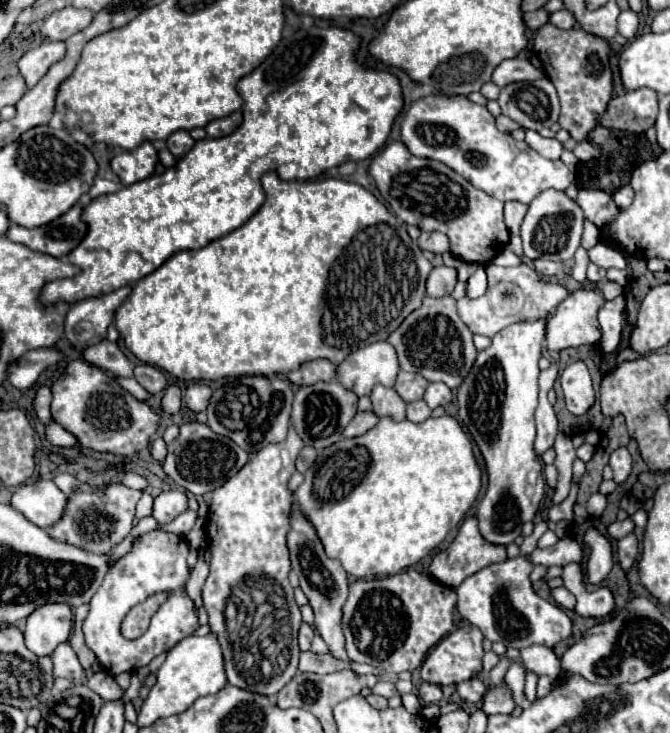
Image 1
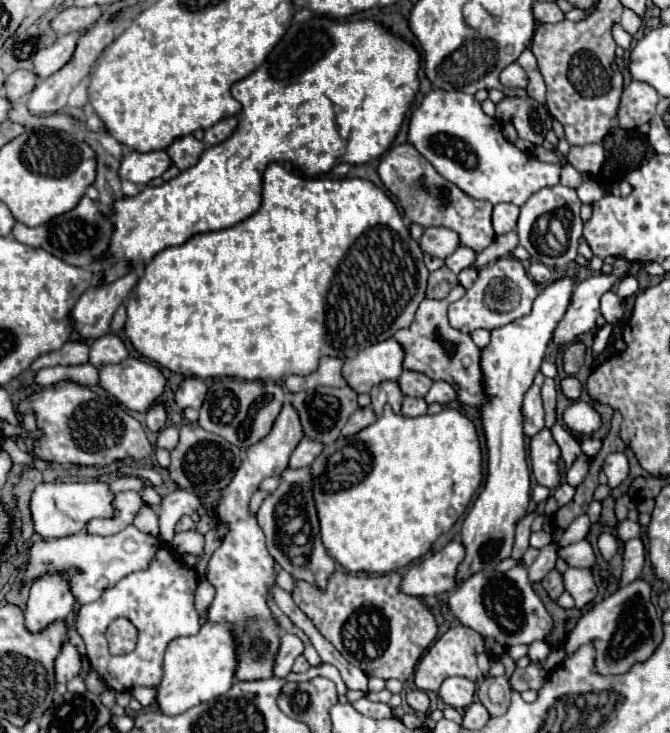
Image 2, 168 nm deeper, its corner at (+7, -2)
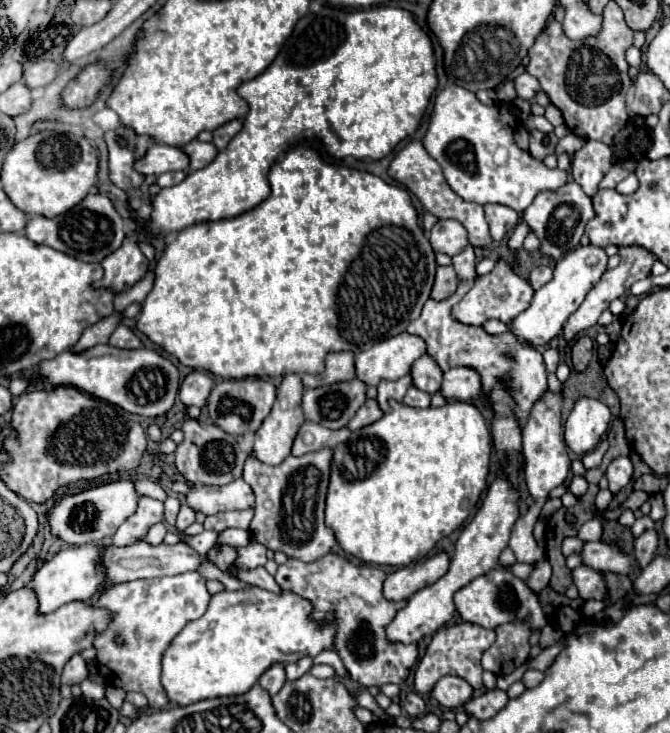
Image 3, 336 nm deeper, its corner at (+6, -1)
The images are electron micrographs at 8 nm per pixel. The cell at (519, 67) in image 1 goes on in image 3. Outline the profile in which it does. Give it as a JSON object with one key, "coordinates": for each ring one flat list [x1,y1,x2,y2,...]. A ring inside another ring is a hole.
{"coordinates":[[523,73,515,79,515,89,517,89,517,97,523,101,533,101,535,95,541,91,541,85,537,83,537,79,529,73]]}

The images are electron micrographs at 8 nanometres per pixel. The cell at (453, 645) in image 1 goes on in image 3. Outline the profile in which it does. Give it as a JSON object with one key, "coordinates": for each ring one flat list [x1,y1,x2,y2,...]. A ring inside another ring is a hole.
{"coordinates":[[453,623,453,625,445,625,441,627,431,643,427,645,425,655,421,657,417,669,415,669,415,691,419,695,429,695,435,681,439,681,445,675,457,675,461,679,467,679,467,683,479,693,483,691,483,683,481,683,481,655,485,649,489,649,495,641,495,633,489,629,483,629,479,625,473,623]]}

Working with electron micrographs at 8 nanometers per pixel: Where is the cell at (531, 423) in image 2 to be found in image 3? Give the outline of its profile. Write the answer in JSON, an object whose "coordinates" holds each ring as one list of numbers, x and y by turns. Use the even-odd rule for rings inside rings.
{"coordinates":[[471,245,463,253,453,257,453,267,459,275,459,287,457,287,455,295,449,299,443,299,443,301,429,299,425,303,419,319,411,321,407,331,425,339,427,355,431,355,443,371,447,371,451,367,459,367,459,365,471,365,473,369,477,369,481,375,481,381,483,381,483,395,487,395,491,391,491,385,495,385,495,381,499,377,505,377,505,381,511,389,511,395,515,397,515,403,517,403,515,413,521,421,527,421,527,413,531,411,531,405,543,395,543,389,547,389,547,371,545,371,543,355,533,345,521,343,511,333,511,329,507,329,501,335,489,335,489,333,485,333,483,327,463,325,463,323,455,321,451,317,453,301,461,301,465,297,465,293,473,287,475,277,477,277,475,253,473,253]]}

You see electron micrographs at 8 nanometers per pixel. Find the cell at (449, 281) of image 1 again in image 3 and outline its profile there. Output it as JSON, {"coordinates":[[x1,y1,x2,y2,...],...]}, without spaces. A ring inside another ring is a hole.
{"coordinates":[[437,267,437,277,435,277,435,285,431,291,431,299,435,301,443,301,447,297,451,297,457,289,457,273,453,267]]}

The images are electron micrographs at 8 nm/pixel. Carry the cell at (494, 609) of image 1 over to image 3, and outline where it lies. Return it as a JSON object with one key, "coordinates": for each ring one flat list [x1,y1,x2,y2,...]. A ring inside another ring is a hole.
{"coordinates":[[493,569,493,577,481,575,463,589,459,589,455,593,455,607,463,617,463,621,481,625,485,629,495,629,507,621,515,621,515,617,531,617,531,629,543,629,545,623,548,623,533,591,511,571,505,569]]}

